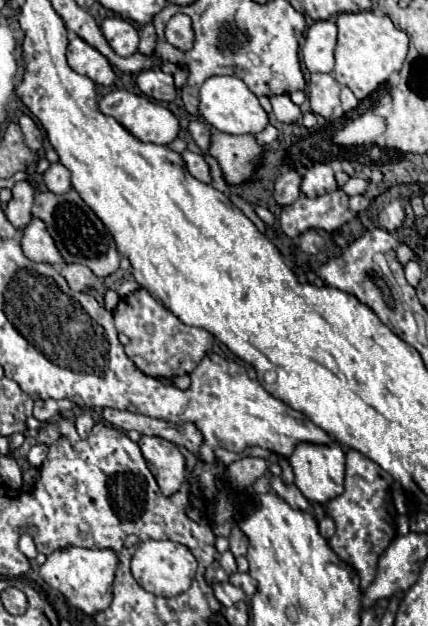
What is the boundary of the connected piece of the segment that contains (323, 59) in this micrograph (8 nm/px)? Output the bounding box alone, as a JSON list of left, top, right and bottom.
[303,21,337,73]

